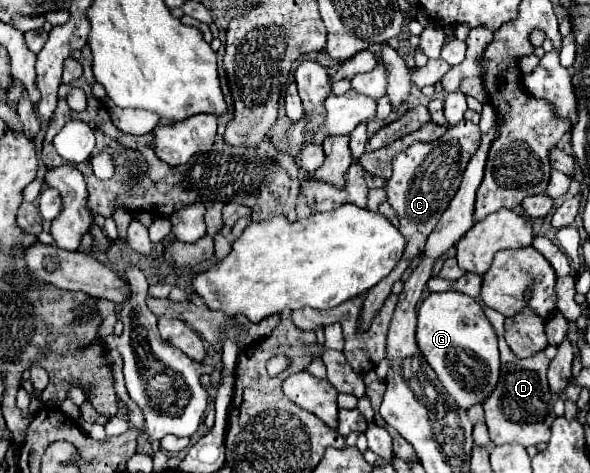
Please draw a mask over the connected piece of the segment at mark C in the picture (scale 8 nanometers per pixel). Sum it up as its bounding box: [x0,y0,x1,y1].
[359,120,481,332]

